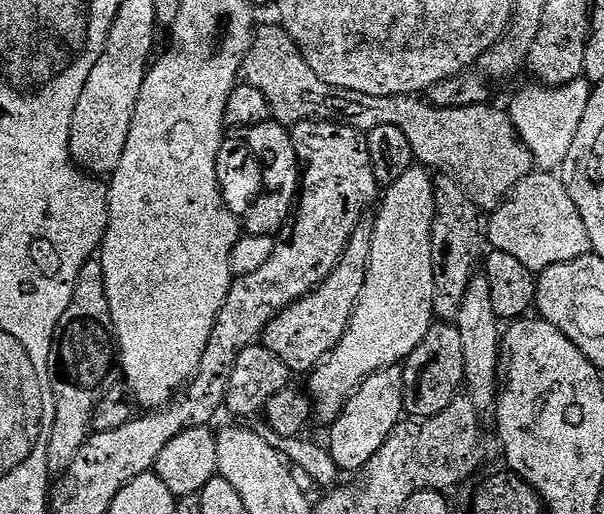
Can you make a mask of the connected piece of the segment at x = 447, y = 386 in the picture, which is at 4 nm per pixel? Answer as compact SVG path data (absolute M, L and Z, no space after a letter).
M447 321L432 322L425 337L402 364L403 410L412 420L428 419L449 406L460 394L465 380L465 357L461 353L459 328Z

